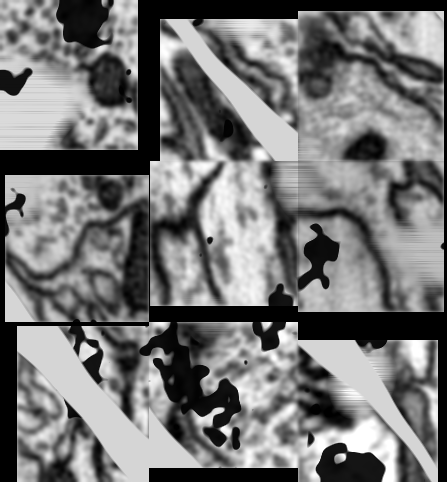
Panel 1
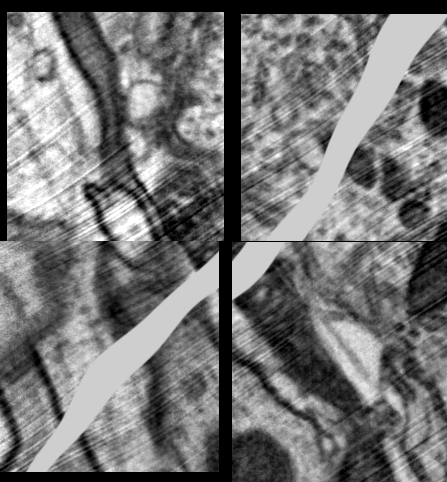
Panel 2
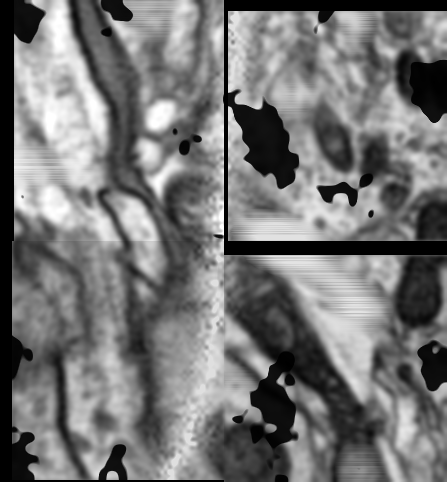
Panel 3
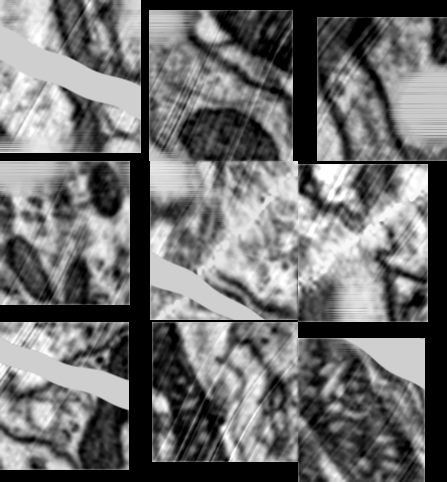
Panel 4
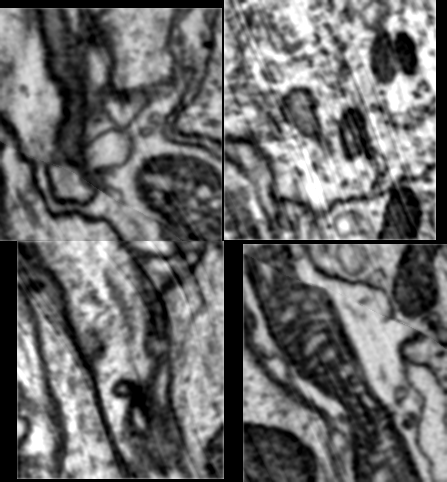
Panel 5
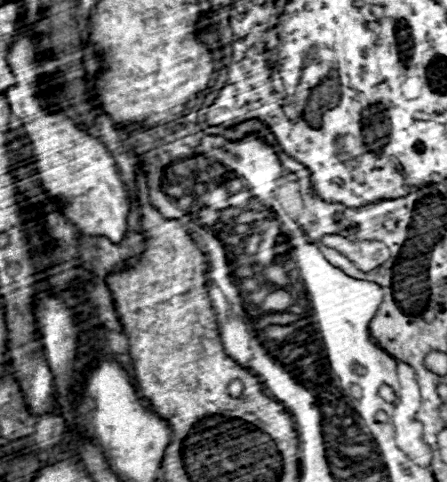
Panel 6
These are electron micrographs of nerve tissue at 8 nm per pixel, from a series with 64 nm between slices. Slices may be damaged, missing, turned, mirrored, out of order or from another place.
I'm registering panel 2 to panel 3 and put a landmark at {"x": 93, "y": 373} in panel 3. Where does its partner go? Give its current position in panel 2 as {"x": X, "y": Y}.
{"x": 66, "y": 349}

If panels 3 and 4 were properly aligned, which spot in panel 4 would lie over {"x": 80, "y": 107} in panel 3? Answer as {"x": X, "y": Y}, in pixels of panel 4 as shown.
{"x": 48, "y": 106}

